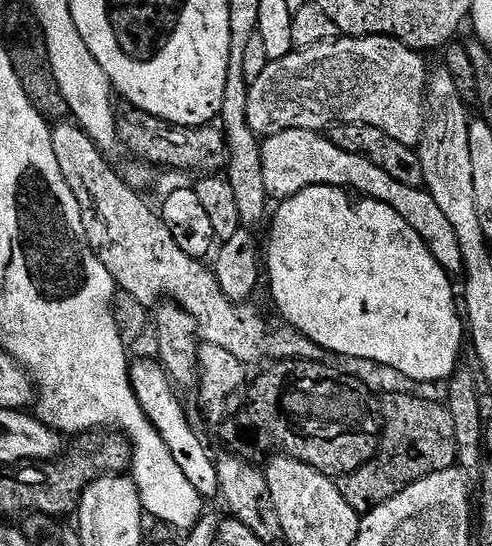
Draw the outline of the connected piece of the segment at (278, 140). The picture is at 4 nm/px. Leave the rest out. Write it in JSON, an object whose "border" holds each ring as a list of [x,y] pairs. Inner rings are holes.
{"border":[[[289,130],[269,135],[262,142],[262,167],[264,188],[271,199],[285,200],[296,196],[296,192],[313,186],[337,186],[396,208],[396,212],[400,212],[400,216],[404,216],[404,220],[408,220],[408,224],[416,228],[424,244],[428,244],[432,256],[436,256],[447,274],[457,276],[463,273],[462,253],[456,232],[452,232],[452,224],[448,224],[444,212],[440,212],[440,207],[436,205],[436,200],[432,200],[430,193],[425,188],[408,188],[408,184],[392,180],[388,172],[380,172],[380,168],[376,168],[376,164],[372,164],[364,156],[336,148],[334,141],[325,133],[316,130]]]}

